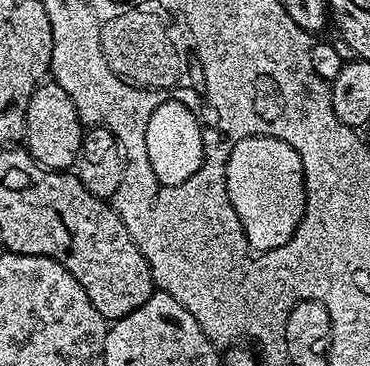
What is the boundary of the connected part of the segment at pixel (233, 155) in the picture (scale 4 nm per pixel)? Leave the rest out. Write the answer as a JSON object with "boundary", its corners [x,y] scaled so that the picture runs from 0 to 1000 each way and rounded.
{"boundary":[[[676,369],[622,399],[616,434],[605,448],[605,522],[630,560],[635,596],[651,604],[654,631],[665,642],[673,669],[689,686],[724,686],[757,678],[789,653],[792,637],[811,612],[830,557],[830,519],[822,511],[822,454],[803,413],[776,388],[754,377],[714,369]]]}

